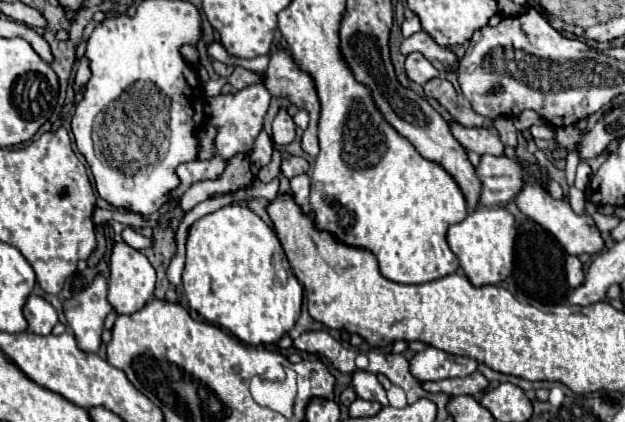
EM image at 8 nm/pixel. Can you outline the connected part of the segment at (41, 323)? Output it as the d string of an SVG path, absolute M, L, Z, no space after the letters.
M30 295L24 305L24 317L28 321L28 331L38 335L48 335L52 327L58 323L56 309L42 297Z

